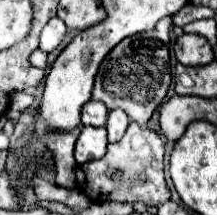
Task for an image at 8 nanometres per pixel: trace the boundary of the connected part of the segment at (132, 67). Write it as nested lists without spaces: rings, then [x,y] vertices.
[[[172,17],[160,19],[158,25],[154,27],[154,31],[144,31],[132,37],[126,37],[124,41],[120,41],[102,61],[98,75],[96,75],[96,85],[92,91],[92,99],[94,101],[104,101],[104,105],[108,109],[122,109],[126,111],[126,115],[136,121],[138,125],[146,125],[152,117],[152,113],[160,107],[160,103],[164,101],[168,87],[170,87],[170,51],[168,51],[168,43],[170,43],[170,25],[172,25]]]

